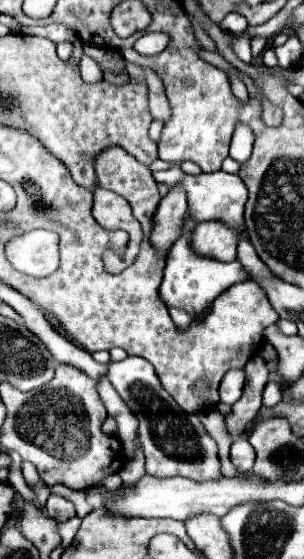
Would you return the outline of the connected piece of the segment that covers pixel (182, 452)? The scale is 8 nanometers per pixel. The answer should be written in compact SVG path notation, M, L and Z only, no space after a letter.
M127 357L109 363L109 381L121 399L139 417L139 441L147 459L147 473L153 477L187 477L193 481L219 479L217 445L205 431L197 415L179 409L175 399L163 389L155 369L143 357Z

